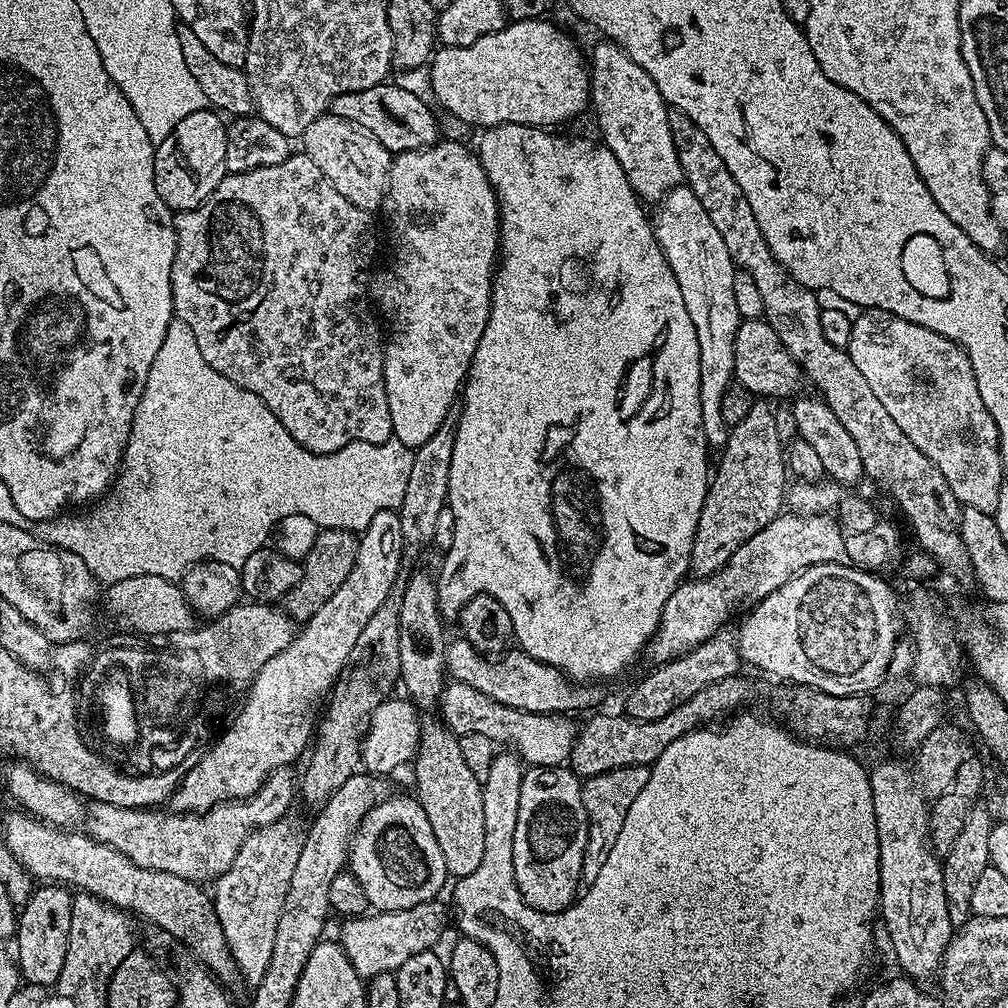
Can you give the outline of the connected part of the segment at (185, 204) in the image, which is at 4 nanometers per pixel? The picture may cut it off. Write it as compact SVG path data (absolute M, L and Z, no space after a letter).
M207 107L186 114L168 137L156 144L154 186L173 213L197 208L229 175L226 170L226 124L221 113Z

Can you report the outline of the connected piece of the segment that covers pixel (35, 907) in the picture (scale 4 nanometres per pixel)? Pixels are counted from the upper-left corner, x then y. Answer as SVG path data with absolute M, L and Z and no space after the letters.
M48 882L37 887L23 904L14 935L14 956L20 975L27 983L50 986L58 974L62 974L62 962L66 962L66 942L70 942L72 897L73 893L67 887Z

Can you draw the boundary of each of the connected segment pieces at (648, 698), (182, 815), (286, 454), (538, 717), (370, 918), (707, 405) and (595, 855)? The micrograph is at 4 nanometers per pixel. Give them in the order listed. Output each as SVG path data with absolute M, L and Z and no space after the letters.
M728 631L715 632L709 640L702 642L693 652L675 656L672 660L667 660L665 664L655 665L649 676L642 677L633 686L623 711L633 720L661 719L678 706L682 706L682 702L694 698L698 690L706 690L706 686L714 682L737 675L742 668L740 648L736 645L737 633Z
M291 767L280 768L268 777L267 782L250 798L230 800L214 806L209 812L173 812L171 810L149 810L147 808L123 808L110 806L106 802L91 801L85 807L82 828L93 840L118 850L118 854L126 854L134 866L142 866L146 870L162 870L166 874L178 874L178 878L192 880L201 886L215 882L238 858L238 850L246 838L256 828L272 824L276 820L285 819L289 815L288 807L292 799L298 796L298 780L292 777Z
M173 318L168 324L166 330L166 338L162 342L162 346L158 346L158 354L154 358L154 362L148 371L148 381L142 390L142 398L138 402L138 406L134 410L134 422L130 430L130 438L128 444L124 447L124 459L120 465L120 471L114 477L114 483L111 485L110 491L95 505L97 506L93 512L88 512L85 516L68 516L72 514L61 514L45 523L43 525L44 532L42 536L47 543L53 544L55 548L69 548L74 554L78 554L78 558L82 558L82 562L86 564L86 570L90 570L90 574L96 576L97 581L101 585L111 586L114 582L118 582L122 578L134 578L142 574L154 574L158 578L166 578L167 580L179 581L184 573L188 571L192 565L199 562L199 560L213 560L214 562L226 562L226 566L234 566L240 568L246 562L246 558L250 558L250 554L254 554L254 550L265 547L269 543L270 537L273 535L274 529L280 523L282 518L286 518L290 514L306 514L306 518L314 518L316 525L322 530L325 528L345 528L347 532L354 532L357 534L363 533L364 529L370 526L370 518L374 518L374 514L378 514L382 510L396 510L399 509L402 498L406 494L406 481L410 479L410 466L412 465L413 449L406 447L402 442L398 442L395 438L382 442L381 444L371 444L370 442L354 442L347 444L345 448L339 448L336 452L325 452L317 454L306 450L301 446L298 441L288 433L286 426L282 426L282 422L278 422L278 418L274 418L271 410L264 405L262 398L258 398L254 394L250 394L246 390L242 390L234 382L230 382L230 378L226 378L222 374L218 374L218 370L214 370L214 366L210 366L210 362L206 362L206 358L202 358L202 350L198 350L198 342L194 342L194 333L190 330L190 326L186 326L186 322Z
M455 682L449 683L438 698L438 712L441 712L439 715L443 723L447 724L457 736L486 734L486 738L496 741L497 745L514 750L525 765L537 768L563 765L571 757L578 733L578 724L572 721L575 719L567 715L519 712L510 706L502 706L502 702L496 702L494 698L488 698L486 694L482 694L482 690L474 690L474 686Z
M443 899L427 900L418 906L410 906L406 910L394 910L393 912L373 911L371 914L355 916L343 921L340 928L340 937L338 943L343 948L346 958L354 966L358 975L371 978L378 974L395 972L406 962L406 958L414 958L414 954L433 951L435 943L441 937L442 932L450 927L450 908L447 903L443 904Z
M680 185L655 205L656 216L651 217L656 241L664 252L674 278L678 278L678 290L682 290L682 302L686 302L686 314L696 327L698 354L700 355L700 401L702 402L702 430L706 434L709 449L720 450L728 442L730 426L722 418L722 398L734 384L734 338L738 334L741 316L734 299L734 278L738 271L722 234L707 217L706 210L687 185Z
M639 764L615 768L583 781L584 805L588 815L588 842L580 878L585 885L592 884L594 878L598 878L598 870L602 870L606 863L606 854L610 854L614 842L618 842L618 834L622 834L622 826L626 822L626 814L630 814L630 806L634 806L634 798L642 794L642 786L646 786L651 773L651 767Z

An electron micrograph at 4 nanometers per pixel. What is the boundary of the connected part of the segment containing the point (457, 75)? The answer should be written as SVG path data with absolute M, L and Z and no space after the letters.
M537 18L535 20L514 20L505 23L502 30L486 34L482 38L478 38L478 42L470 42L470 46L454 46L453 48L437 47L431 61L429 72L429 82L431 84L431 95L437 100L445 113L451 117L456 117L462 123L475 126L480 124L481 129L493 128L499 124L527 124L530 128L544 128L552 126L548 124L560 124L563 120L572 118L579 114L585 107L590 104L590 68L586 63L586 56L576 49L576 44L570 37L566 36L562 31L556 30L546 18Z

